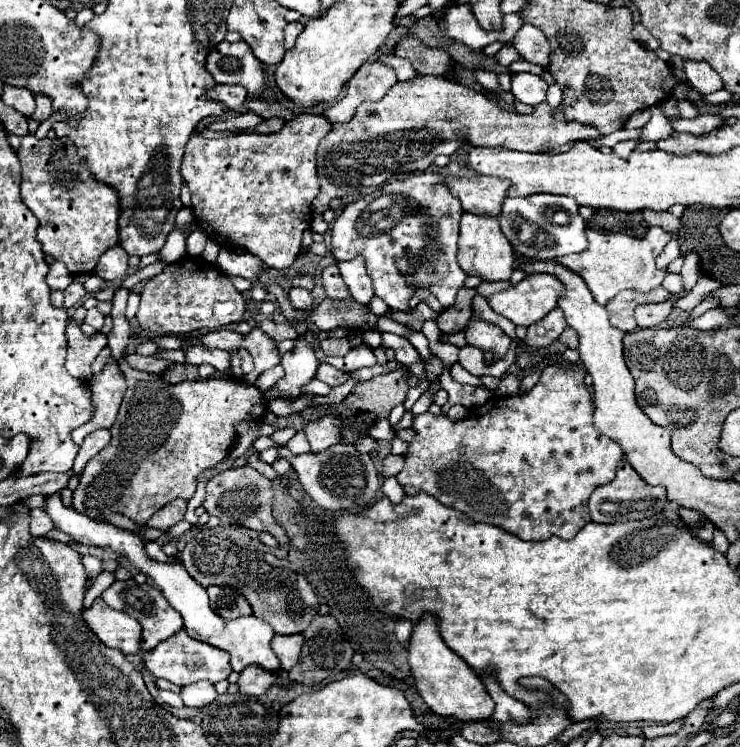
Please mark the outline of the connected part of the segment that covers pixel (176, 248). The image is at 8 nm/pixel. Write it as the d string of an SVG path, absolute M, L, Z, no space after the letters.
M174 229L166 241L166 245L158 253L158 261L162 263L174 263L186 255L186 233L180 229Z

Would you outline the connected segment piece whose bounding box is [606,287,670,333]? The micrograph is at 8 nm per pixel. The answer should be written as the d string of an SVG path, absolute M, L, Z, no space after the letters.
M662 287L650 291L650 293L638 293L638 291L622 291L614 299L608 301L606 309L610 313L610 323L618 327L624 333L632 333L638 329L634 319L634 309L644 303L660 303L666 301L670 293Z

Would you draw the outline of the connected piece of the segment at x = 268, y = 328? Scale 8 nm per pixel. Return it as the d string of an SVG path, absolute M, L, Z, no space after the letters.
M266 319L266 321L262 321L258 327L260 327L262 331L266 331L276 343L280 343L280 341L284 341L284 339L296 339L296 337L298 337L294 325L290 325L290 323L274 323L274 321Z

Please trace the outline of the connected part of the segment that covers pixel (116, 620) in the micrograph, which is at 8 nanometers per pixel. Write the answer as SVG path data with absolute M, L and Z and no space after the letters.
M100 597L94 599L92 607L82 609L82 617L106 647L120 649L124 655L136 655L140 651L140 623L122 611L110 609Z

